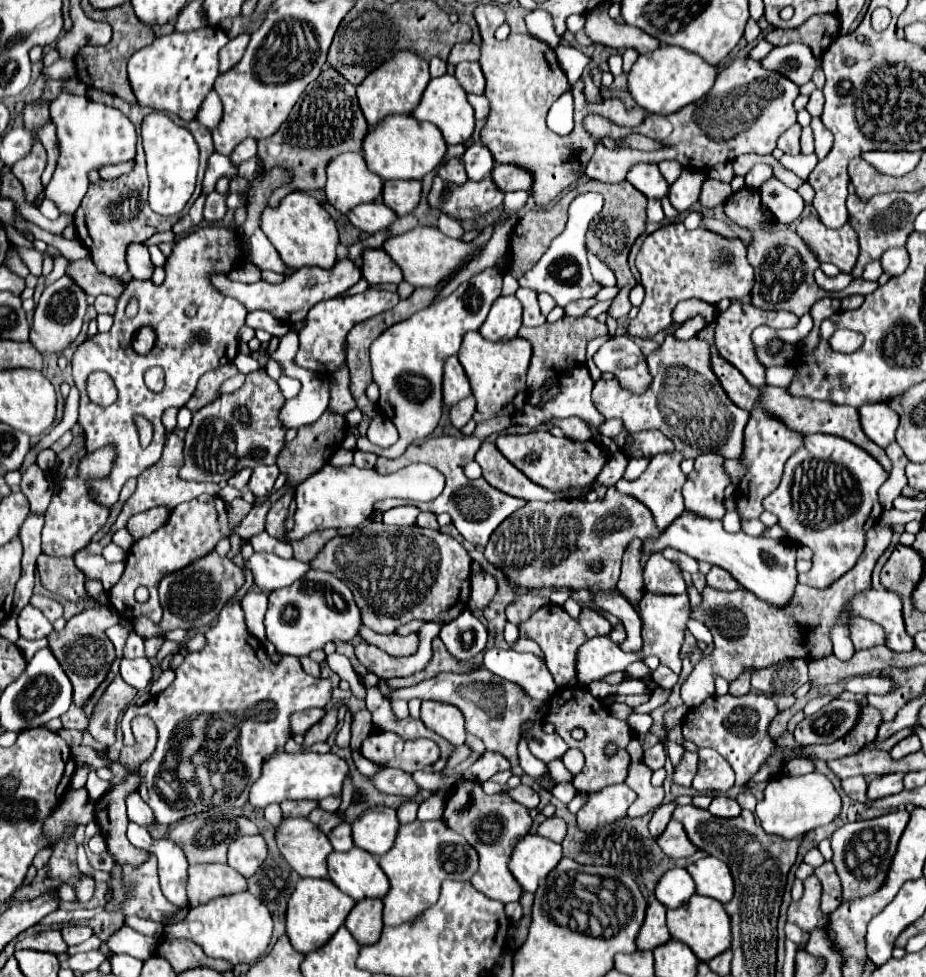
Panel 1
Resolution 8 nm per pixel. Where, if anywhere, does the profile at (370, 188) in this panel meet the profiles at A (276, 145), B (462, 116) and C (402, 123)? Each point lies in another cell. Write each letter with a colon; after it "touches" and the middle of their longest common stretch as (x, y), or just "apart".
A: touches (332, 158)
B: apart
C: touches (369, 168)

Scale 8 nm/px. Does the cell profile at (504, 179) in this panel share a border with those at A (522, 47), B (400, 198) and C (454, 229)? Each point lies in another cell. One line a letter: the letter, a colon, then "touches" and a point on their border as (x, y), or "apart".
A: touches (522, 167)
B: apart
C: apart

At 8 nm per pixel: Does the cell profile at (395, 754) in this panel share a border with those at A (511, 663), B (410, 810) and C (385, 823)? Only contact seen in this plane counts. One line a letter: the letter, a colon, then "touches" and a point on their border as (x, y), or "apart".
A: apart
B: apart
C: apart

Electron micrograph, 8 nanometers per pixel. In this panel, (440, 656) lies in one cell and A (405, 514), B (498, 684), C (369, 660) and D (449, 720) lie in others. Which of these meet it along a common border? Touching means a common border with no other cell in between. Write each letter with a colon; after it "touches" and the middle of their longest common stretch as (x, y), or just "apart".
A: apart
B: touches (433, 676)
C: touches (423, 667)
D: apart

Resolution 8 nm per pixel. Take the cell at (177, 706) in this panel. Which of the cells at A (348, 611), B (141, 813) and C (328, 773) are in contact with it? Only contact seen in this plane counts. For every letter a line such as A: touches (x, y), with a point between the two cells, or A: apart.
A: touches (291, 655)
B: touches (141, 796)
C: touches (263, 761)

